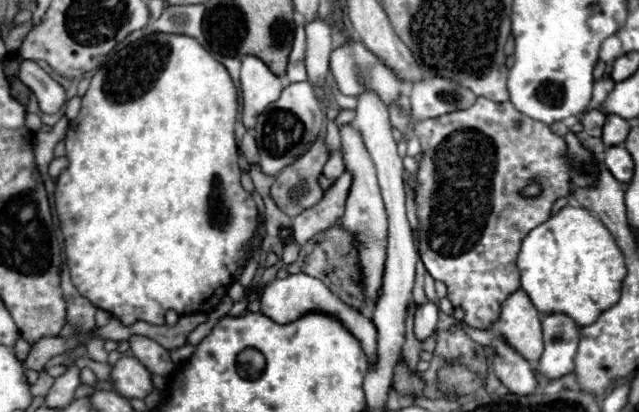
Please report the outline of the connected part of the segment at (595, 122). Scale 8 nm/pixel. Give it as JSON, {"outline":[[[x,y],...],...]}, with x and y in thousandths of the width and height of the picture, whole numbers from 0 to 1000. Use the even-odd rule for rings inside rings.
{"outline":[[[920,265],[908,279],[908,299],[914,308],[914,318],[926,333],[939,333],[942,328],[942,303],[948,294],[948,279],[939,265]]]}

